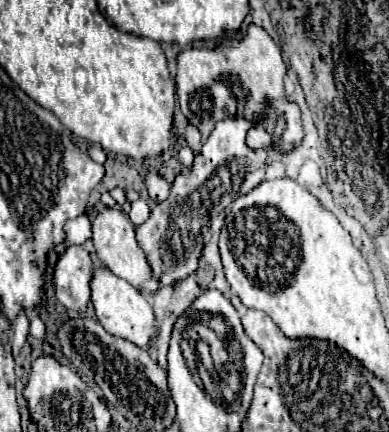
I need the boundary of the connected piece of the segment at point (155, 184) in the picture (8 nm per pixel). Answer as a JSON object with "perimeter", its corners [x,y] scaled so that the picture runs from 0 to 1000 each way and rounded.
{"perimeter":[[[391,396],[391,400],[375,405],[375,438],[386,447],[386,461],[411,470],[411,465],[422,465],[432,456],[437,424],[406,396]]]}

